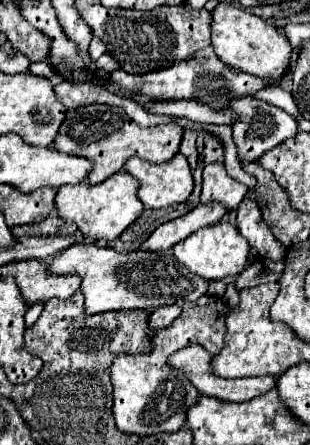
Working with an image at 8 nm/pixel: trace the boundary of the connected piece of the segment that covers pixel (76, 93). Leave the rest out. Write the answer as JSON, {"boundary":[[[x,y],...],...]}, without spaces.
{"boundary":[[[60,81],[54,87],[56,95],[68,109],[84,107],[84,105],[94,105],[94,103],[110,103],[110,105],[120,105],[126,109],[126,101],[120,97],[114,97],[110,91],[104,91],[100,85],[92,83],[64,83]]]}

